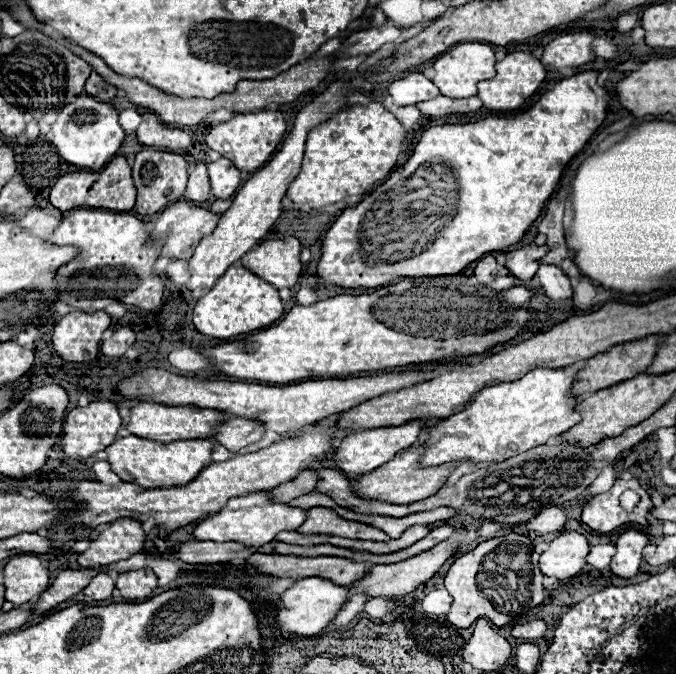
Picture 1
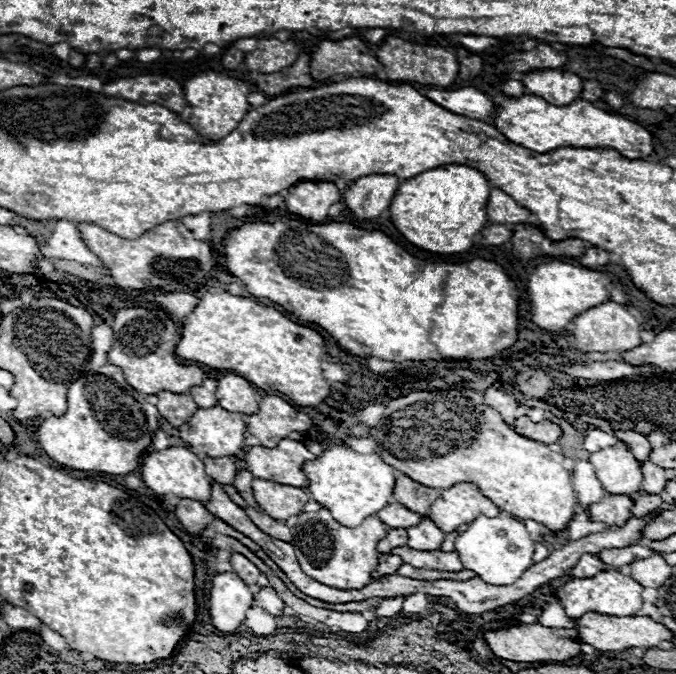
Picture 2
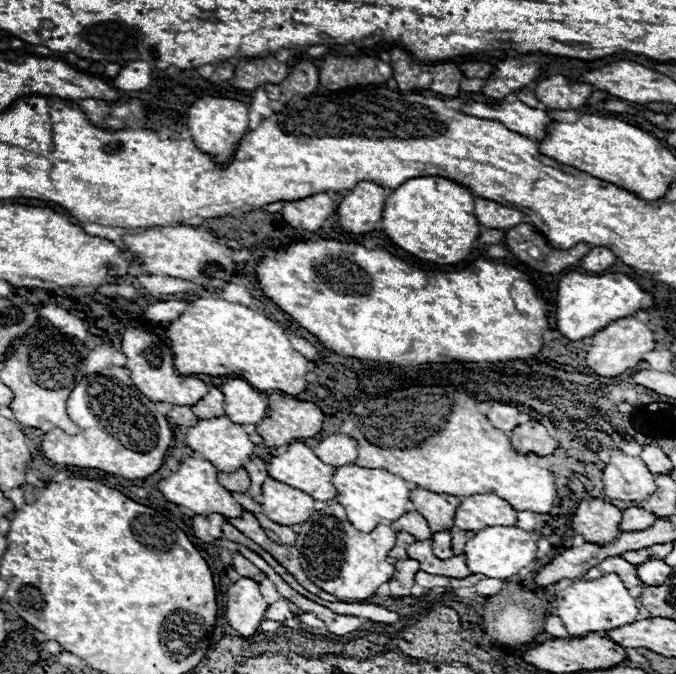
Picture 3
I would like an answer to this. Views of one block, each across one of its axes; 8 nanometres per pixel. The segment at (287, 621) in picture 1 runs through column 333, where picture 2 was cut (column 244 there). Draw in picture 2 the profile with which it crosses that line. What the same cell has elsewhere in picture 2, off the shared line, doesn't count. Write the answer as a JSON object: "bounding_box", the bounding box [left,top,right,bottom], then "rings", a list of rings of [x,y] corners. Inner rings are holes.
{"bounding_box":[210,572,254,632],"rings":[[[234,572],[216,574],[210,590],[210,618],[222,632],[236,632],[246,620],[246,610],[252,606],[254,594],[248,584]]]}

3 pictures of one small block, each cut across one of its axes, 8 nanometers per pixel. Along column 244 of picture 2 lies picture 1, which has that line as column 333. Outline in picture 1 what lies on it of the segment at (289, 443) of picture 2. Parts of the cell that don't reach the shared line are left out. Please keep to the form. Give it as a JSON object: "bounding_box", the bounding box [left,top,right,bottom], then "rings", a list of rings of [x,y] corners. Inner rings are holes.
{"bounding_box":[332,422,424,474],"rings":[[[408,422],[396,428],[374,428],[374,430],[362,430],[362,432],[352,432],[350,436],[346,436],[340,444],[340,448],[336,448],[332,460],[336,464],[336,468],[340,468],[346,474],[368,474],[372,470],[376,470],[378,466],[382,466],[384,462],[392,460],[400,450],[406,450],[408,446],[412,446],[418,440],[418,432],[422,430],[424,422]]]}

